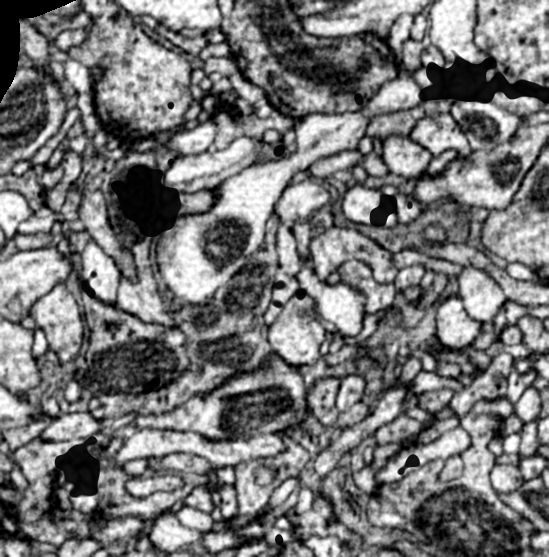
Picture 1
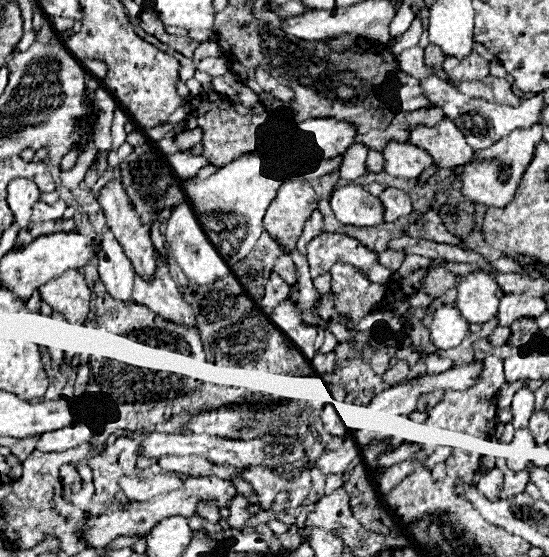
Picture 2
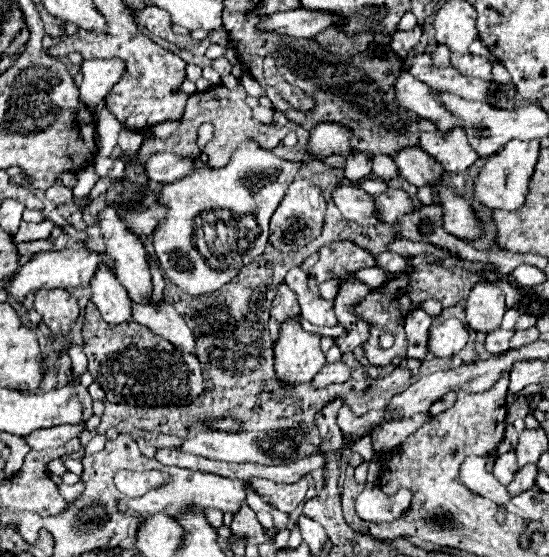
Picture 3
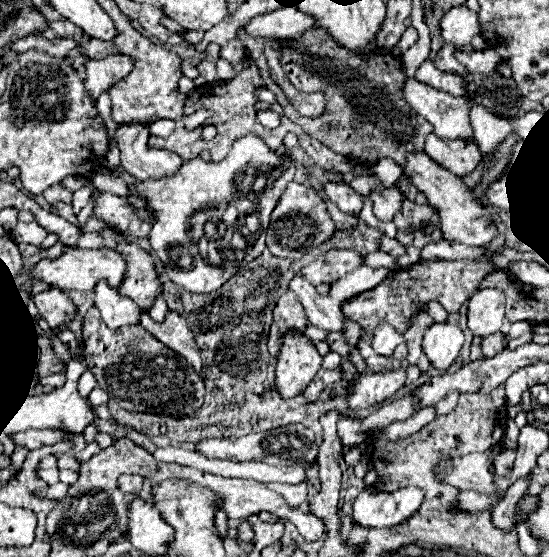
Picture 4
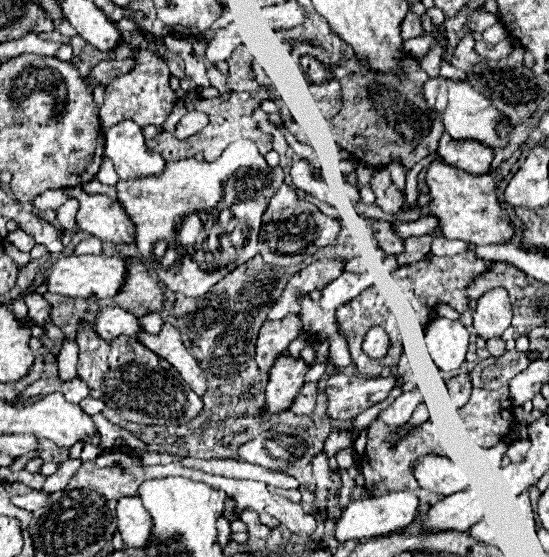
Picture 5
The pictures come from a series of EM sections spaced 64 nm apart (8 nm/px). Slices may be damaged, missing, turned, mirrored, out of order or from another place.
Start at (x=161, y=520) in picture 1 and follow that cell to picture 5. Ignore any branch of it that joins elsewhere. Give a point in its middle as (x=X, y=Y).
(x=135, y=524)

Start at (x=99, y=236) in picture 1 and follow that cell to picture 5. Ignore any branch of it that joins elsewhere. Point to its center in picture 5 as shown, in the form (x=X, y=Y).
(x=143, y=295)

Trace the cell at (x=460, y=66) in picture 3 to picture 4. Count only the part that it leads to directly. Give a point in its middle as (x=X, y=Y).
(x=485, y=62)

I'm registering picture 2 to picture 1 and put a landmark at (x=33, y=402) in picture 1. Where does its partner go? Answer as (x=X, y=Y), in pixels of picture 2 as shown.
(x=38, y=408)

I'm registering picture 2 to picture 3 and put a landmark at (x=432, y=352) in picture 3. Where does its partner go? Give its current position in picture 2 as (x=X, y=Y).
(x=425, y=349)

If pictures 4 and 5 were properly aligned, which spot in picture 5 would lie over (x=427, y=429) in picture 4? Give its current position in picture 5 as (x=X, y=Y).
(x=417, y=434)

